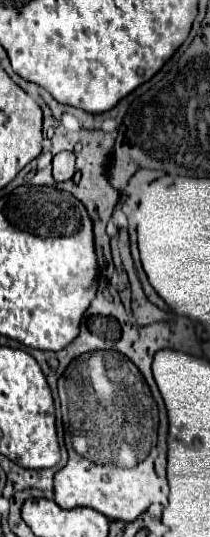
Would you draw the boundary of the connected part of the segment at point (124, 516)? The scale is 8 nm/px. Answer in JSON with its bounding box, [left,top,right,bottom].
[54,449,160,521]

